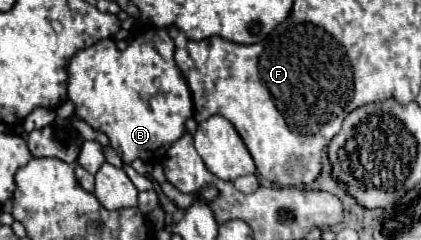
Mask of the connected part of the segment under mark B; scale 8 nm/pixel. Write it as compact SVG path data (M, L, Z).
M153 32L141 34L129 42L125 50L119 50L111 38L93 44L73 56L69 62L69 100L75 104L75 118L85 120L93 130L105 132L115 152L123 162L131 164L135 158L143 162L159 162L165 158L165 148L185 134L185 122L193 116L193 102L189 86L175 66L171 56L163 56Z

